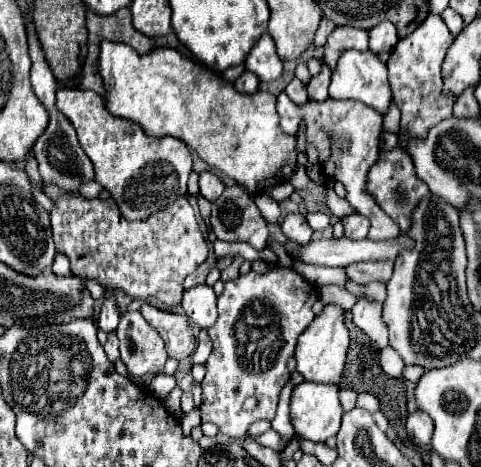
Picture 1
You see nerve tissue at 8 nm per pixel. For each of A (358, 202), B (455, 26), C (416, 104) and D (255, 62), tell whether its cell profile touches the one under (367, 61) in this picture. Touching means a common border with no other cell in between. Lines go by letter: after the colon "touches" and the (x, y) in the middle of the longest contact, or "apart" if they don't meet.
A: touches (357, 100)
B: apart
C: touches (388, 81)
D: apart

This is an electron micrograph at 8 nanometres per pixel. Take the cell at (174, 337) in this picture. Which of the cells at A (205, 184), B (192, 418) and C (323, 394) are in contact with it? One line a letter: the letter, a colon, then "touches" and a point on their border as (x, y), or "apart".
A: apart
B: apart
C: apart

